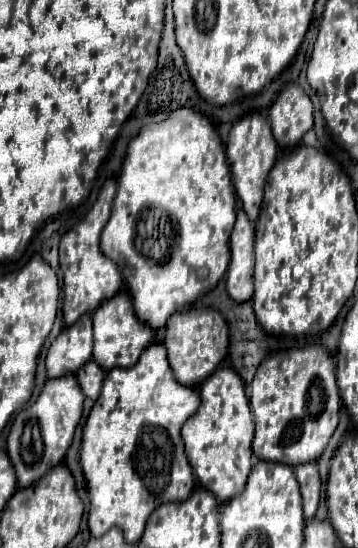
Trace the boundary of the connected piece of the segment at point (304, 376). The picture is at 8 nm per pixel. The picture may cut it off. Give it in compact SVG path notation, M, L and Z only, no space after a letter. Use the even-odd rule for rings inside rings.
M310 346L300 350L288 350L284 354L278 352L266 358L258 366L252 380L250 406L254 414L254 454L260 460L282 462L288 466L298 466L298 462L316 462L338 426L338 412L342 408L334 378L334 360L330 352L324 346Z

